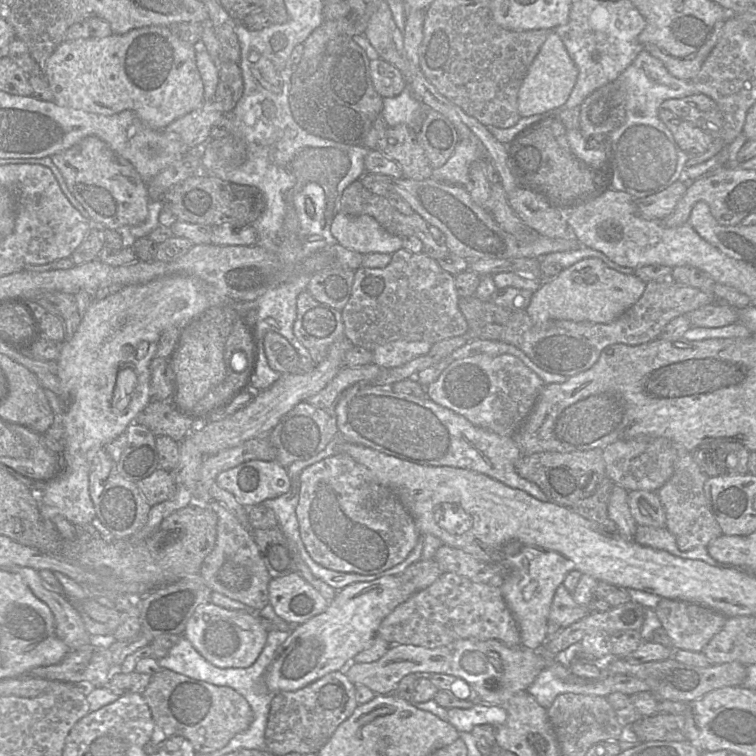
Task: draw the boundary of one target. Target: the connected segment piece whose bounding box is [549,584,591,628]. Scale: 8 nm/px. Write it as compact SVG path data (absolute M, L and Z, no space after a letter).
M561 584L555 590L552 599L549 621L564 628L582 619L590 612L588 606L577 604L572 597L572 593Z

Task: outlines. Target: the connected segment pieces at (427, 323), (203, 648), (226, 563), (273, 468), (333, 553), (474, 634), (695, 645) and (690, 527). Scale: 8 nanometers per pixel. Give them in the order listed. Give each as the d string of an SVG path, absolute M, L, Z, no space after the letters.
M401 248L391 255L390 263L384 268L359 267L355 270L350 299L341 310L344 336L351 344L372 351L377 346L397 340L434 344L466 334L469 326L458 305L455 276L443 270L437 260L424 252L413 253Z
M212 602L199 605L188 619L183 635L211 664L219 668L246 668L262 651L267 629L258 617L244 610L230 610Z
M211 500L208 506L216 513L217 537L213 550L204 559L200 575L207 586L256 610L269 604L268 585L271 576L253 539L252 529L246 529L220 502Z
M275 460L244 462L219 473L216 484L230 492L245 507L279 497L290 489L287 469Z
M344 453L329 456L301 472L296 516L301 540L311 558L339 572L367 575L387 570L406 559L420 536L396 494Z
M453 572L442 573L431 585L414 593L394 608L381 621L377 635L390 645L409 644L426 648L444 646L459 639L495 639L508 646L521 646L517 622L501 594L500 587L474 582Z
M661 598L654 609L674 650L701 652L722 630L727 617L699 604Z
M681 452L672 476L657 491L666 514L666 528L675 536L680 550L707 547L722 534L704 493L705 481L709 478L694 461L691 453Z

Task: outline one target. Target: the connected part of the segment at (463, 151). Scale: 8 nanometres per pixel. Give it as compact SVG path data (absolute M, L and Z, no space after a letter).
M460 139L448 161L433 170L432 178L443 183L464 187L469 180L471 164L483 158L481 145L476 145L468 139Z

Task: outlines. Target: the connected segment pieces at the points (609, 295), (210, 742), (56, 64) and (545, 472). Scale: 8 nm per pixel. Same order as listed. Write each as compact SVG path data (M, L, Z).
M585 258L565 268L551 281L544 281L533 293L525 309L535 325L549 320L610 323L633 306L642 296L646 283L635 274L620 273L598 258Z
M161 668L151 675L141 695L150 708L158 732L165 737L186 738L196 753L207 754L223 748L253 720L249 703L234 689L196 680L169 669Z
M146 26L105 38L63 41L46 60L44 78L58 106L105 116L130 110L154 130L166 128L173 121L199 108L205 101L194 45L180 40L166 26Z
M603 449L573 452L539 452L521 455L515 463L515 470L522 478L531 481L541 489L549 501L569 507L579 500L589 497L605 479Z

